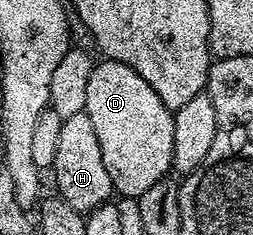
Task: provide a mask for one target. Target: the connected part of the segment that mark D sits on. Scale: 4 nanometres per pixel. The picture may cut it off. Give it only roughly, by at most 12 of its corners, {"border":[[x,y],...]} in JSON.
{"border":[[94,62],[84,113],[121,197],[173,165],[173,111],[127,65]]}

